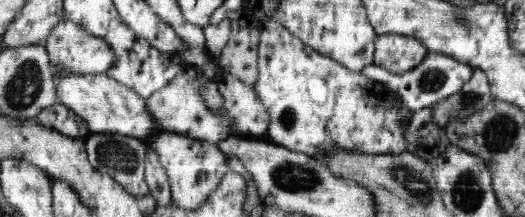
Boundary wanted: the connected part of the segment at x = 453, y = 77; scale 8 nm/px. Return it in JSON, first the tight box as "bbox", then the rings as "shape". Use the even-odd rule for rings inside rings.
{"bbox":[361,50,473,111],"shape":[[[427,50],[423,62],[421,62],[419,66],[411,68],[409,72],[393,74],[387,69],[371,64],[371,66],[365,66],[365,68],[361,70],[361,73],[369,78],[369,80],[382,84],[394,95],[397,95],[398,98],[403,101],[403,105],[413,111],[425,108],[425,106],[432,106],[445,98],[449,98],[449,96],[453,96],[456,92],[459,92],[464,84],[469,82],[471,74],[473,74],[473,67],[459,62],[446,54],[439,54],[438,52]]]}

